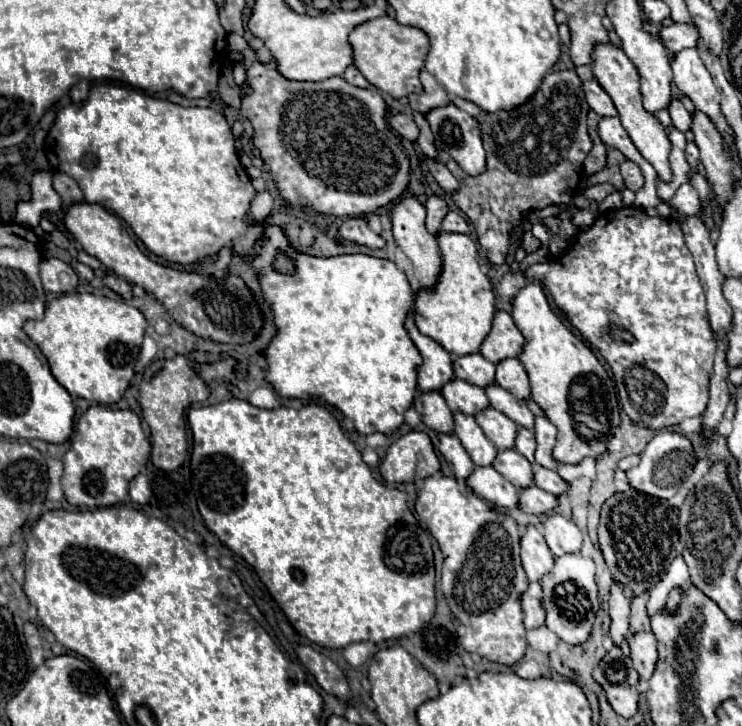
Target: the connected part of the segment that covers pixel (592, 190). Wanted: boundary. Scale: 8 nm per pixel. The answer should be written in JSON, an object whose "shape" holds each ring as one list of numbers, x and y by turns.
{"shape":[[596,184,596,186,590,186,586,192,584,192,584,196,588,198,588,200,596,200,596,202,602,202,608,194,612,194,612,192,616,192,616,188,612,186,612,184]]}

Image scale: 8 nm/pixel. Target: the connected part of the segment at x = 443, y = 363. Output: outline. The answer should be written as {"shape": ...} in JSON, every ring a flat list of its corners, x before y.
{"shape":[[408,312,406,316,406,330,410,340,414,342,414,346,418,348,420,356,422,356,422,366,418,370,418,386,420,390,440,390,442,384,446,384,446,380,450,380,450,376,454,376,452,372,452,356,432,338,424,336,418,332,418,328,414,326,412,320,412,312]]}

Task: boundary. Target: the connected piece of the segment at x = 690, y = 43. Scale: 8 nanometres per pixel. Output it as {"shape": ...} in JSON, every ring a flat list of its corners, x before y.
{"shape":[[670,24,662,26,654,38,664,44,670,52,678,52,682,48,694,48,698,32,696,28,686,28,686,24]]}

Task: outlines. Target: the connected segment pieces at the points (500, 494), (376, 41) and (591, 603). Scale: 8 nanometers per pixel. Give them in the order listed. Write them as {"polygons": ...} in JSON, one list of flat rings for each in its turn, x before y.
{"polygons":[[[476,466,472,474,466,478,466,484,484,500,496,504,514,508,518,506,518,488,512,486,500,472,496,472,492,466]],[[380,16,356,26,348,42,354,52,354,66,380,92,386,92,392,98,422,92,418,72,424,66,424,58,428,52,428,36,420,28,398,24,390,16]],[[578,552,558,556,554,562,554,568,546,576,542,576,540,584,544,590,542,606,546,610,546,626,560,640,568,644,586,642,586,638,590,636,590,628,596,618,596,612,600,610,598,588,594,582,594,562,590,558,584,558]]]}

